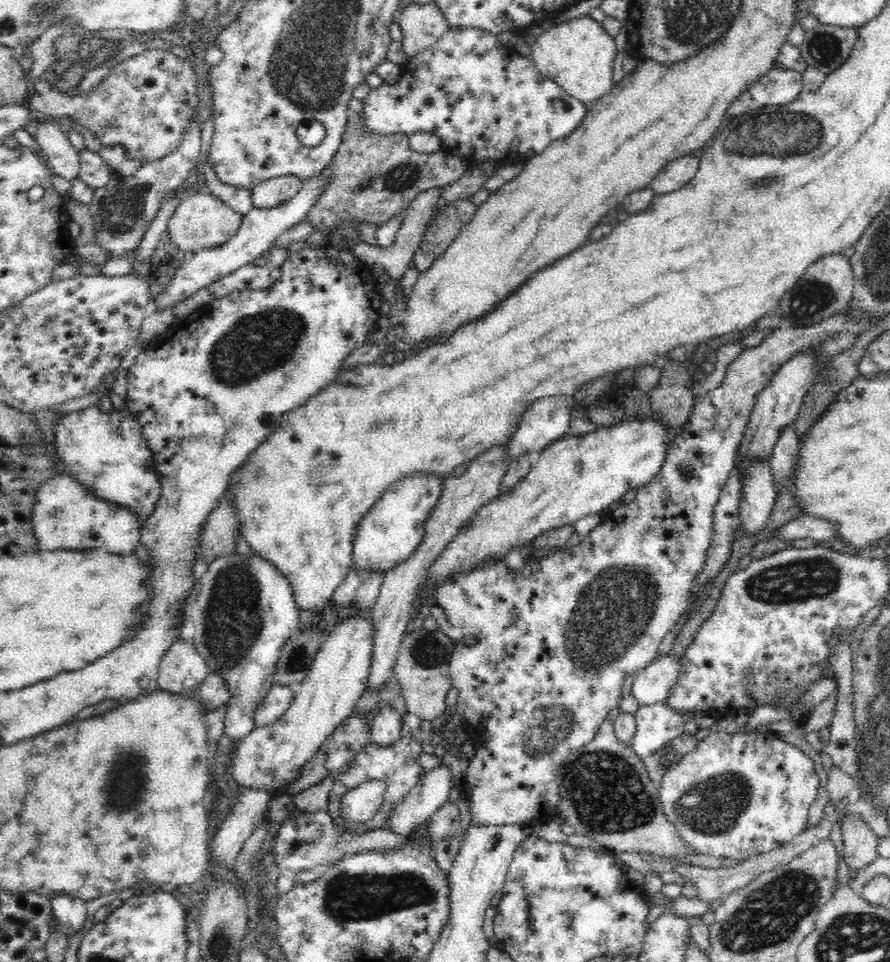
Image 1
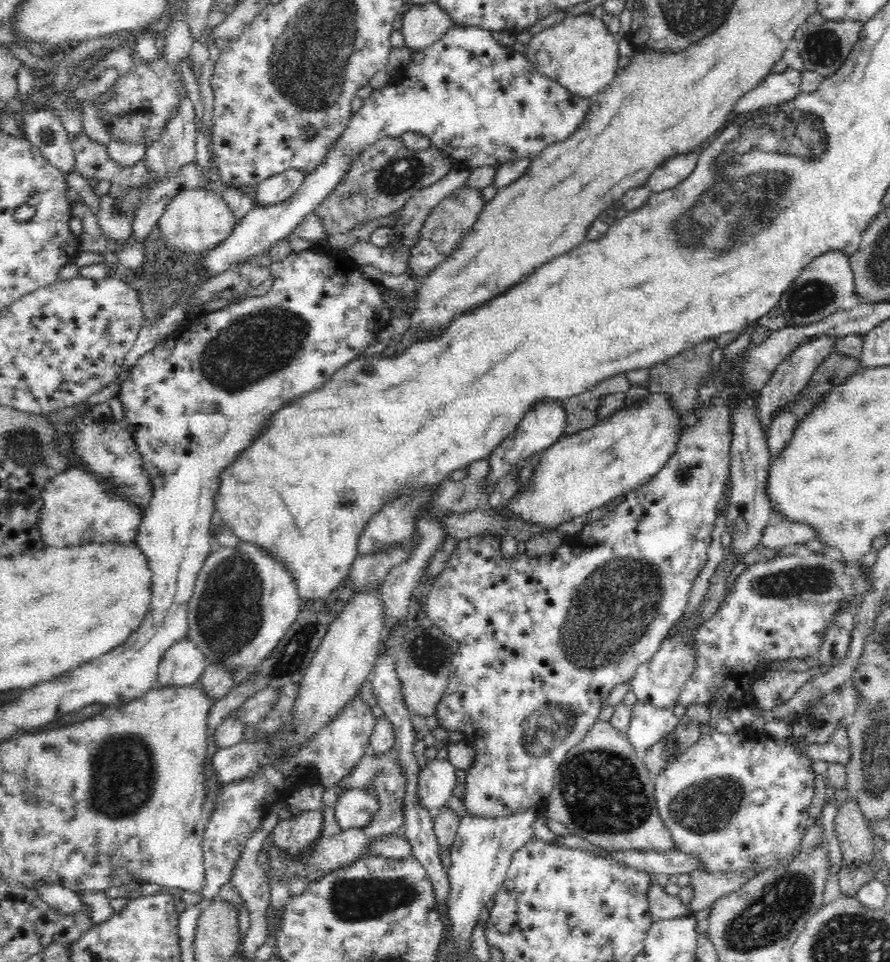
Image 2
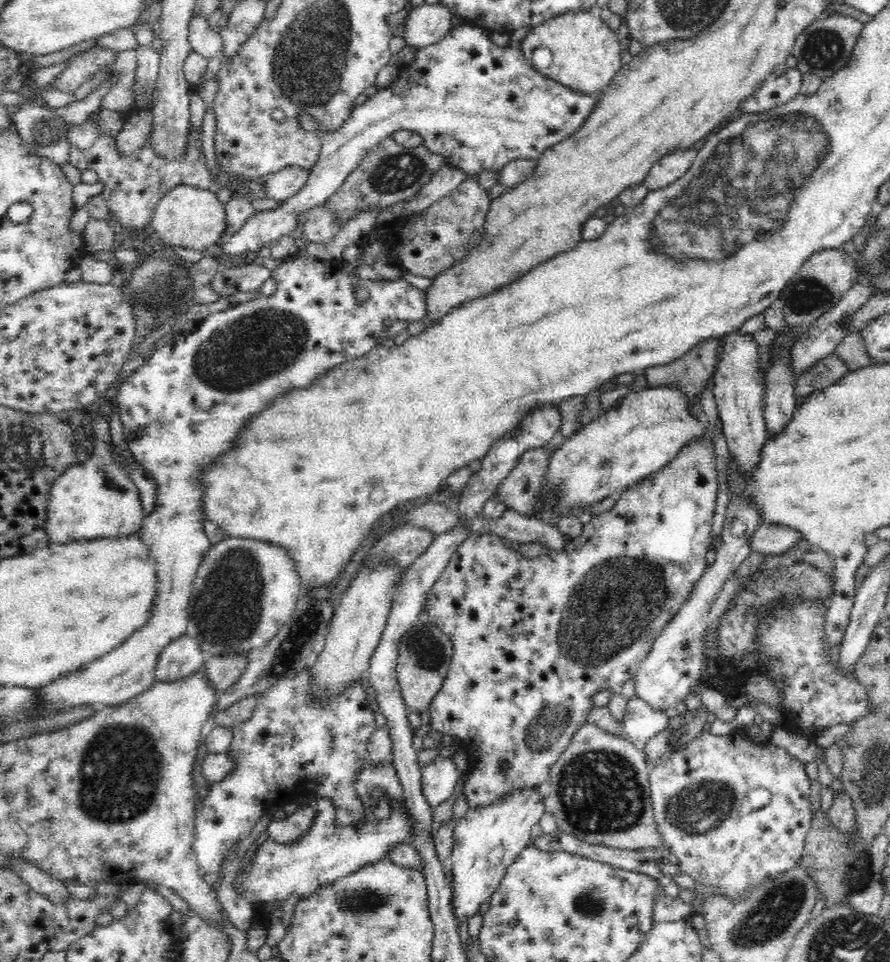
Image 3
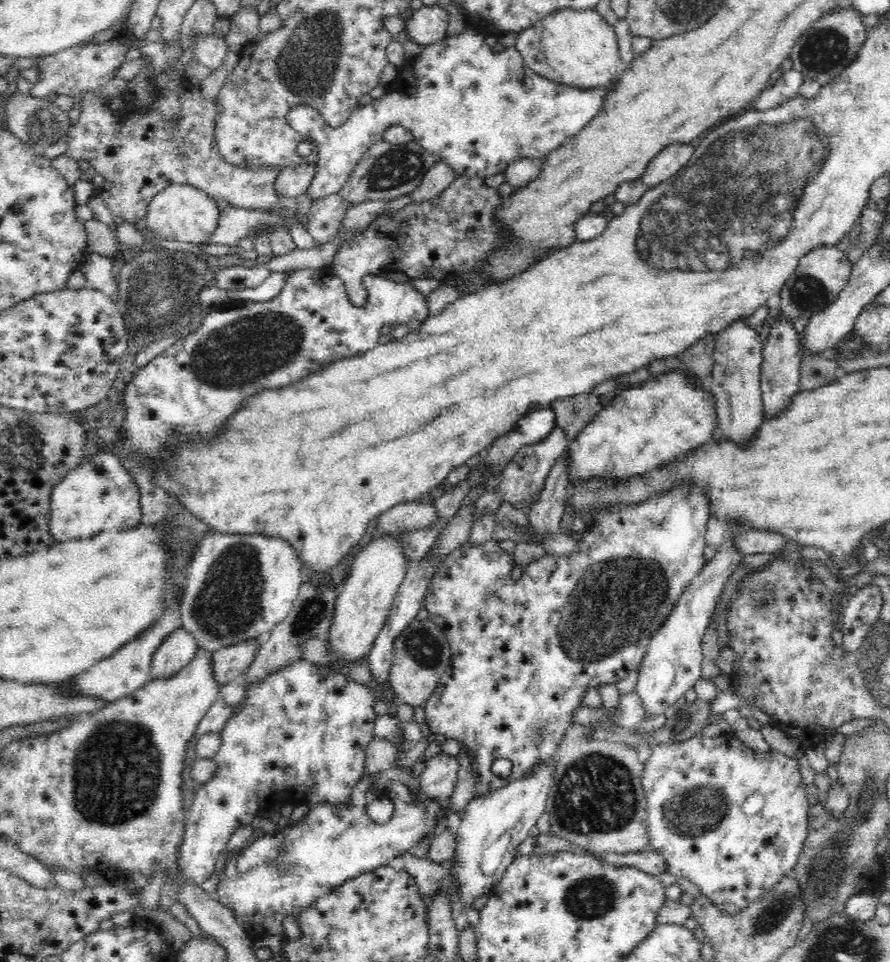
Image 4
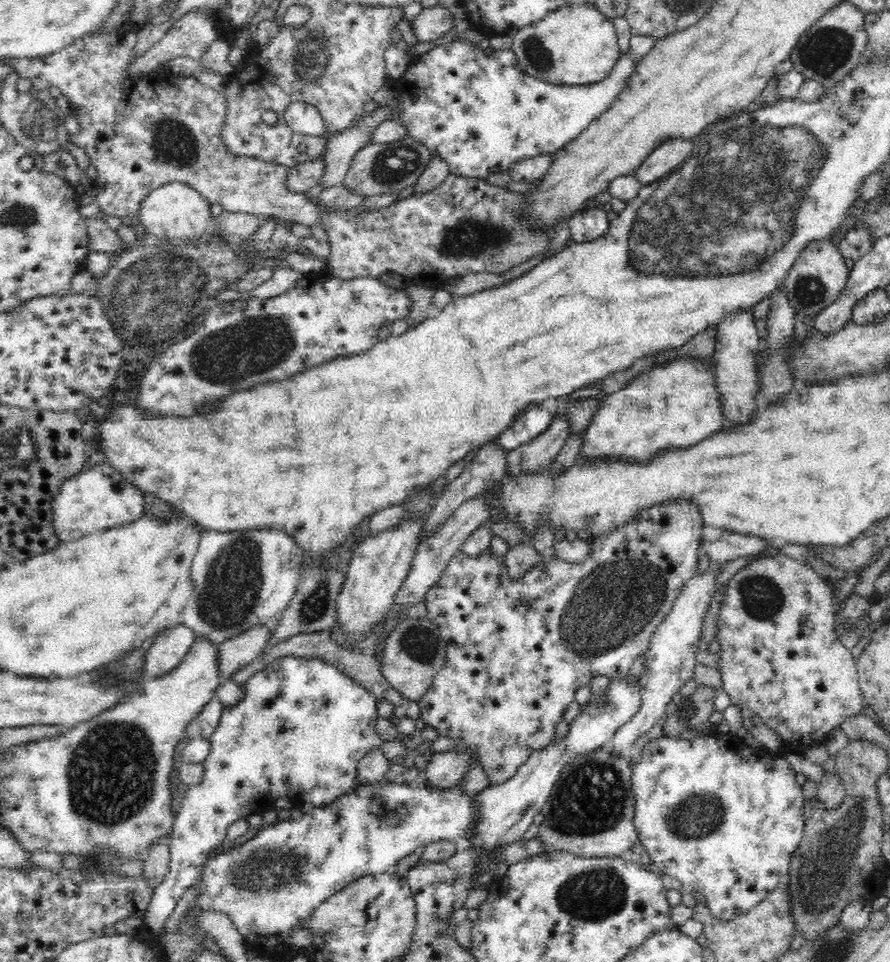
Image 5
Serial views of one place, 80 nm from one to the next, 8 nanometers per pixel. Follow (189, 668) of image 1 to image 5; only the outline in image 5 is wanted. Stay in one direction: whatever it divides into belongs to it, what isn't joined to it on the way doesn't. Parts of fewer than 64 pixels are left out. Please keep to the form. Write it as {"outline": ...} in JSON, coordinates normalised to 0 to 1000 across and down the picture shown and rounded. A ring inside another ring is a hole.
{"outline":[[[206,649],[178,658],[164,675],[162,707],[182,703],[198,694],[219,666],[218,656]]]}

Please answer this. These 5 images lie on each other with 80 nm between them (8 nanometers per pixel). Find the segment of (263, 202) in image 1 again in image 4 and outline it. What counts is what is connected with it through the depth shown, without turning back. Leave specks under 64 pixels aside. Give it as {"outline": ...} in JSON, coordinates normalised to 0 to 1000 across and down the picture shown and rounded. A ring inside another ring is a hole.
{"outline":[[[355,169],[326,172],[315,177],[310,185],[310,199],[319,205],[333,205],[343,202],[353,187]]]}

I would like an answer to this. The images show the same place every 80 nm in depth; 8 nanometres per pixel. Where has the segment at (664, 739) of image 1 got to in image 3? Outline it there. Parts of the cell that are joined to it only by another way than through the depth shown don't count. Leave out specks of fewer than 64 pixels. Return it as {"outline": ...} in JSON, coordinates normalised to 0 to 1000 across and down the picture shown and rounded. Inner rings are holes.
{"outline":[[[715,723],[704,727],[699,757],[708,771],[728,771],[744,758],[748,759],[753,746],[747,739],[739,739]]]}

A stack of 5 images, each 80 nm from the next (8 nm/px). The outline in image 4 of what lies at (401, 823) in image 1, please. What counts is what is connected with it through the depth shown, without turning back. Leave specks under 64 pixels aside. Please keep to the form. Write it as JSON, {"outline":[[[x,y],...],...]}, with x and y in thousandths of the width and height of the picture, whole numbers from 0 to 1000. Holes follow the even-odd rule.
{"outline":[[[498,782],[482,788],[479,798],[471,807],[478,830],[494,834],[506,832],[515,813],[517,793],[515,787]]]}

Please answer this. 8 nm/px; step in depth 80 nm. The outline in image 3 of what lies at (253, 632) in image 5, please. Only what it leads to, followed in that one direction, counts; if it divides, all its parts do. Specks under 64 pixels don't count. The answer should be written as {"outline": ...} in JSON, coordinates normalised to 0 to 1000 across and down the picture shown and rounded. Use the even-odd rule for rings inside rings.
{"outline":[[[254,679],[230,686],[229,700],[246,722],[267,709],[279,690],[272,679]]]}

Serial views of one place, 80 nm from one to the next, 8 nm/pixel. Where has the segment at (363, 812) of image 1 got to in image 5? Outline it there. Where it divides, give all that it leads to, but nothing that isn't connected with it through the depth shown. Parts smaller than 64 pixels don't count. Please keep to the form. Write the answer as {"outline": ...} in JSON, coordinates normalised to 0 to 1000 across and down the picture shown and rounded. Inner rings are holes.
{"outline":[[[325,682],[310,685],[273,708],[271,716],[273,725],[257,736],[251,734],[245,755],[235,767],[237,777],[227,793],[227,813],[211,817],[198,845],[190,877],[190,905],[174,923],[161,956],[164,967],[173,973],[183,967],[187,955],[194,950],[204,929],[221,919],[231,895],[240,888],[264,880],[254,871],[256,860],[262,854],[308,842],[308,836],[315,830],[348,839],[371,838],[380,828],[396,824],[402,817],[402,794],[418,778],[430,782],[438,796],[452,793],[458,781],[451,766],[434,770],[425,764],[424,723],[364,685]]]}

